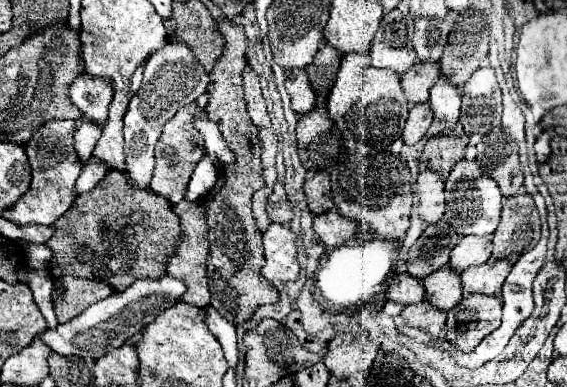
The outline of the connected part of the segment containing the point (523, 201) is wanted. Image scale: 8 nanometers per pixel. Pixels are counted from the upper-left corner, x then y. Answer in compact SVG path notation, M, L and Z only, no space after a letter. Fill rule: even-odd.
M517 193L503 203L501 223L493 237L491 259L517 259L537 245L541 237L539 213L527 193Z

